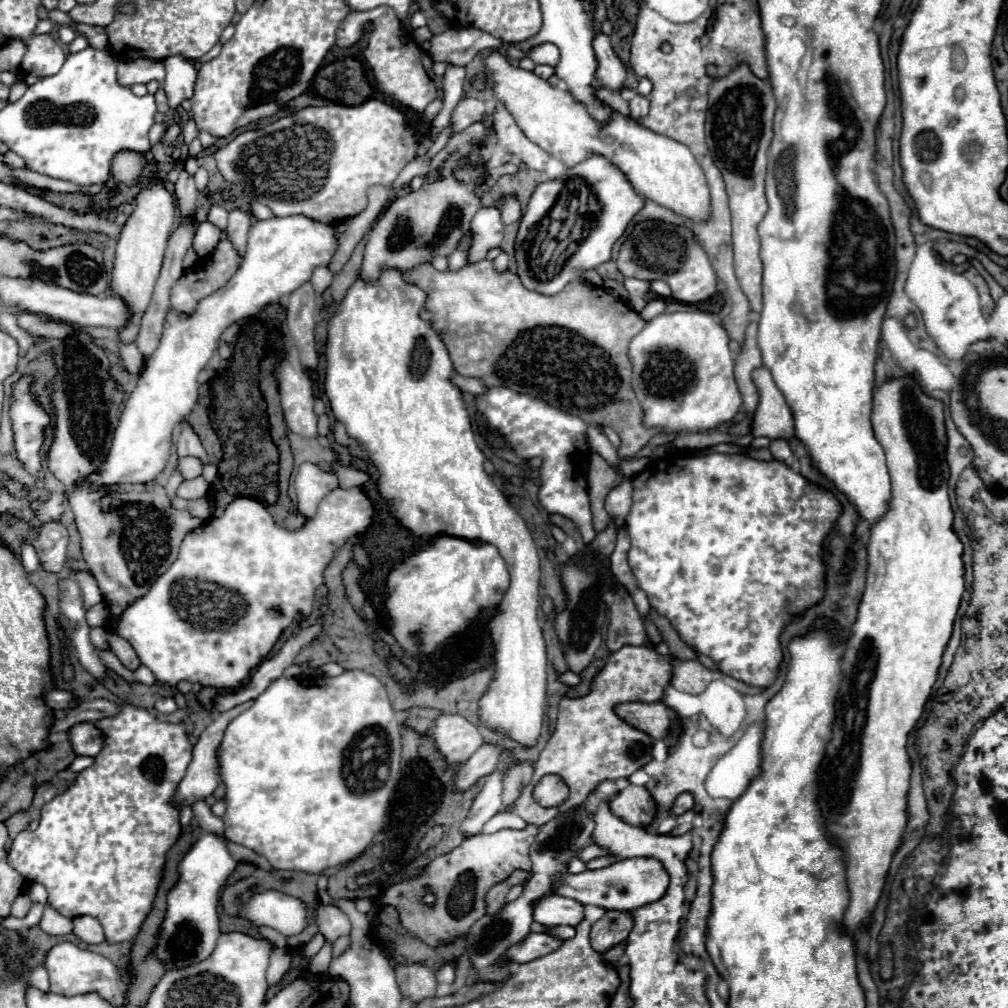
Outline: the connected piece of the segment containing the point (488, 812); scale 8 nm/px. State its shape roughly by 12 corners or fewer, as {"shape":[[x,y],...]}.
{"shape":[[501,772],[487,776],[467,818],[463,836],[475,836],[501,810]]}

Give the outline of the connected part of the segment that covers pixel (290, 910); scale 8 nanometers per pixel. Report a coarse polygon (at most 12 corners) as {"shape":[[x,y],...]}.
{"shape":[[265,890],[253,894],[239,916],[283,936],[301,934],[301,900]]}

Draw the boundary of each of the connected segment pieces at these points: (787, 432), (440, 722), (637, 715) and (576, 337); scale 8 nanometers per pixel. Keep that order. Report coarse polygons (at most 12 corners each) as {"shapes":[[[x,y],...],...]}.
{"shapes":[[[767,368],[753,370],[759,392],[753,436],[783,438],[791,448],[789,406]],[[439,714],[427,736],[449,770],[483,744],[457,714]],[[625,702],[613,712],[629,726],[663,738],[669,730],[663,702]],[[489,260],[411,268],[459,374],[621,436],[641,424],[603,288],[549,298]]]}

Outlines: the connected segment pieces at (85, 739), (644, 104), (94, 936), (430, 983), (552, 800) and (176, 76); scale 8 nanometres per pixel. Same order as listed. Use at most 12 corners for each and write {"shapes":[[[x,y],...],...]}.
{"shapes":[[[89,722],[69,728],[77,756],[97,756],[101,732]],[[635,94],[629,100],[631,118],[641,120],[649,112],[649,100]],[[93,916],[73,920],[73,932],[87,944],[105,941]],[[395,964],[397,984],[413,1002],[435,996],[427,966]],[[543,776],[533,790],[541,806],[567,800],[569,788],[559,776]],[[183,56],[163,60],[163,88],[175,110],[193,96],[195,64]]]}

